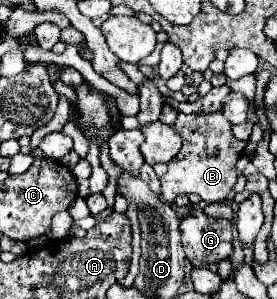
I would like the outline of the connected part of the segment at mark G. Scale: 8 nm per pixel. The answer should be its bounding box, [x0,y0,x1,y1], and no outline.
[180,207,232,267]

